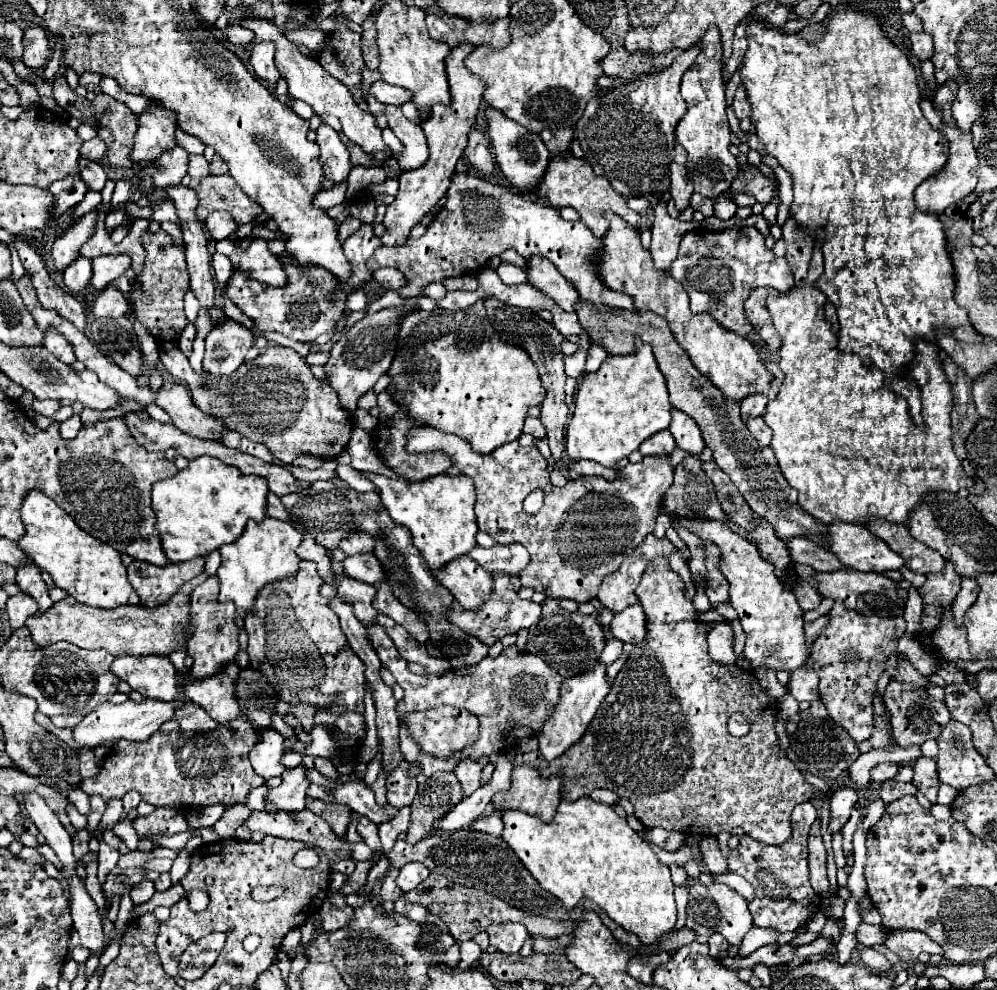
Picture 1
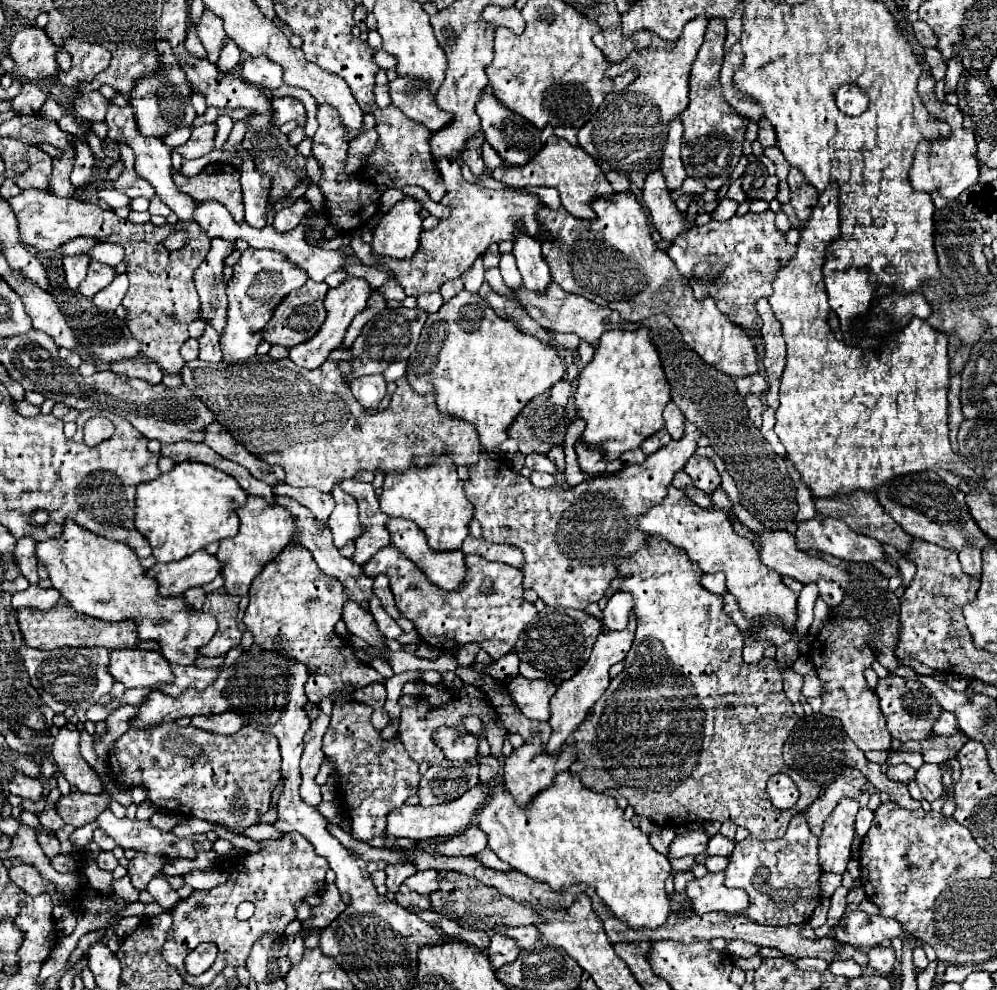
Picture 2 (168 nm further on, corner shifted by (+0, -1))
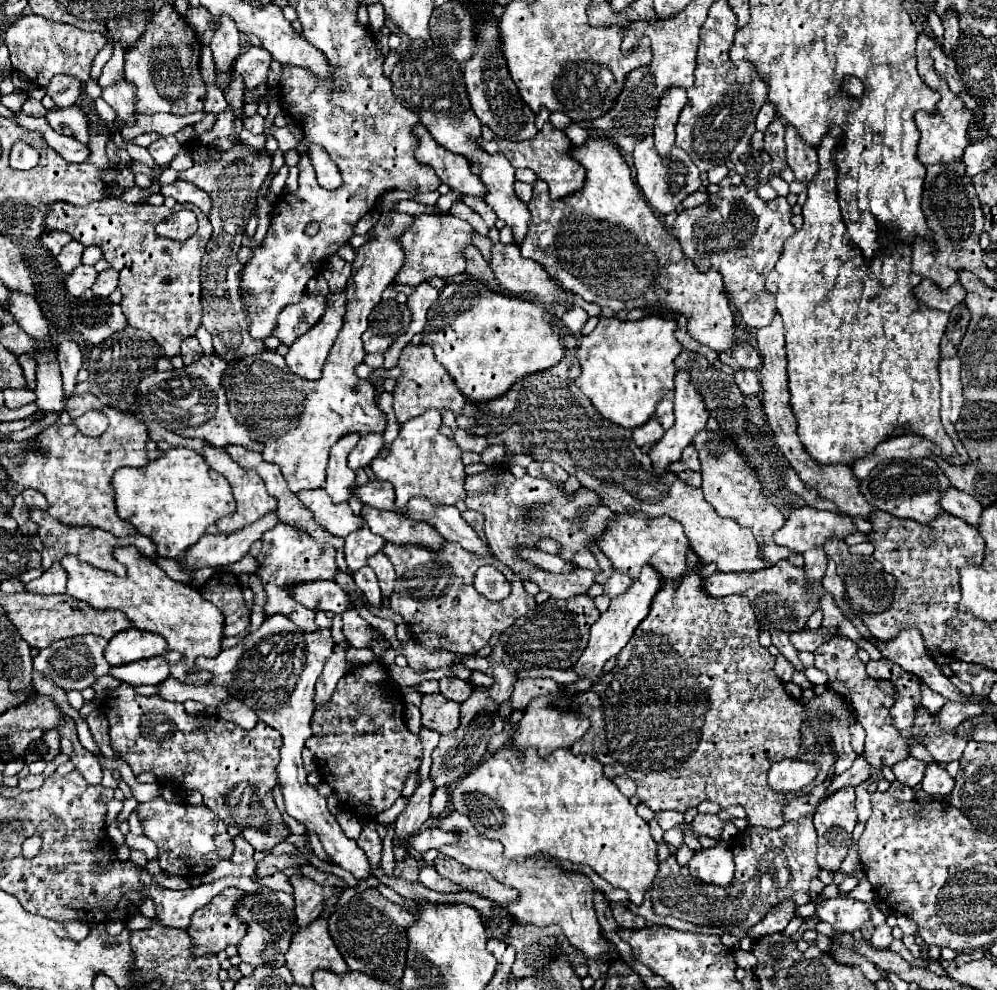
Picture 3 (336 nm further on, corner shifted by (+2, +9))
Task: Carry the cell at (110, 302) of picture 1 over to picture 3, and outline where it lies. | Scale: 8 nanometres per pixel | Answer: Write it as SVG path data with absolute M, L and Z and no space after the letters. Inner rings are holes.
M106 268L98 274L92 290L98 296L110 296L116 290L116 286L118 286L118 272L114 268Z

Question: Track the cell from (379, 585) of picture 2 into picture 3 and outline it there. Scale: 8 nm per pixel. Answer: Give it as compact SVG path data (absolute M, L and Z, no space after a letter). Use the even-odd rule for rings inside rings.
M378 552L368 560L368 566L376 572L380 588L382 588L382 594L390 596L392 588L394 588L394 566L392 566L392 562L386 558L386 554Z

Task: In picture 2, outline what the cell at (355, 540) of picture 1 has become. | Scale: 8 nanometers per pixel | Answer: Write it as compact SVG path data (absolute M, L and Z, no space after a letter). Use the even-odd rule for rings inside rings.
M338 484L332 488L330 494L336 500L336 508L334 508L332 516L328 518L328 528L334 534L336 548L344 548L344 544L354 542L356 536L360 536L360 532L364 532L364 526L358 520L360 514L358 514L358 504L356 504L354 496L340 490Z

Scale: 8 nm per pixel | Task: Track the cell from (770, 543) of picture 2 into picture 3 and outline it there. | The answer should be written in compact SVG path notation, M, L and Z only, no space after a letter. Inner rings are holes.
M704 428L694 436L694 448L698 452L700 466L702 466L700 474L702 474L704 498L714 506L714 510L720 516L734 518L738 524L748 526L754 532L762 558L766 558L766 562L776 564L780 560L786 560L792 552L782 546L776 546L772 538L774 530L778 530L784 524L784 514L766 500L762 492L762 484L758 482L758 476L754 474L754 468L746 464L744 456L734 446L732 436L724 428L716 428L716 430Z

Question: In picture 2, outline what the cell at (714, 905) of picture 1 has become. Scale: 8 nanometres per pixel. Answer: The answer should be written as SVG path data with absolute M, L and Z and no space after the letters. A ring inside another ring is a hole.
M708 872L704 878L694 878L686 894L694 914L706 914L710 910L724 910L730 914L748 910L748 894L738 888L726 888L722 872Z

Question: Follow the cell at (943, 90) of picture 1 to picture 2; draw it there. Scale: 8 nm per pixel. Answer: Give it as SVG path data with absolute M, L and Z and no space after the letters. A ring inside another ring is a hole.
M954 56L952 60L948 60L948 70L946 70L946 78L944 78L946 94L956 90L956 84L958 84L960 76L962 76L962 62L960 62L960 58Z

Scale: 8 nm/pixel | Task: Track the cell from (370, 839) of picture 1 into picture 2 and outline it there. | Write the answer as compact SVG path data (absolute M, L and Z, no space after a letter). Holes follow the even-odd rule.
M334 700L328 732L324 734L322 752L334 760L340 772L338 790L342 790L344 810L352 818L352 836L366 844L372 836L382 836L388 812L400 808L410 796L416 794L420 774L418 764L410 760L398 738L382 740L370 724L372 708L360 702Z

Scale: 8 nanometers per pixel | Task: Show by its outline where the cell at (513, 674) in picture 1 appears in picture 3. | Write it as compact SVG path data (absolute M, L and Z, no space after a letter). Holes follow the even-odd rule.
M318 580L318 582L302 582L290 590L294 600L306 608L318 608L332 614L344 614L350 606L348 594L334 580Z

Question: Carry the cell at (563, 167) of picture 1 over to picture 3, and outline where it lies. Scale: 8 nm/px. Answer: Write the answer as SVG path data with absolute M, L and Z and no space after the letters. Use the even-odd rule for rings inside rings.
M546 122L544 128L532 140L512 142L512 140L506 140L506 138L494 138L494 140L478 138L478 146L482 146L490 154L494 154L494 152L504 154L514 168L530 168L540 180L544 180L548 184L550 196L554 200L564 198L564 196L568 196L572 192L578 192L580 186L584 184L584 176L586 176L584 166L578 164L574 158L570 158L572 142L568 140L568 136L562 130L554 128L550 122Z

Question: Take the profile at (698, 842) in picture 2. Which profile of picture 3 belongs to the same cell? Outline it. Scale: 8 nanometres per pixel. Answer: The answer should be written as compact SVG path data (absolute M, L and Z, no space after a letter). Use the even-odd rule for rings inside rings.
M698 814L692 822L692 832L696 836L708 836L708 838L720 838L722 836L724 822L716 814Z

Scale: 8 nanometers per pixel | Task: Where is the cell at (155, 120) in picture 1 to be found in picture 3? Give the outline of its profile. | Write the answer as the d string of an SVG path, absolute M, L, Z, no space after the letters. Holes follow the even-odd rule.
M162 6L154 14L142 38L124 56L124 74L136 84L136 110L140 114L168 112L184 116L204 108L206 86L200 76L200 48L198 34L174 6Z

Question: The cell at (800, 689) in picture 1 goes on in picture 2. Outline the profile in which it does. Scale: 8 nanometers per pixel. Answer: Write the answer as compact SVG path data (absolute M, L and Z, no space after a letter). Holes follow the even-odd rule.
M812 670L812 672L808 672L808 674L804 676L802 694L804 694L806 698L812 698L812 696L820 696L820 692L822 692L822 684L820 684L820 678L818 678L818 676L816 676L816 672Z

